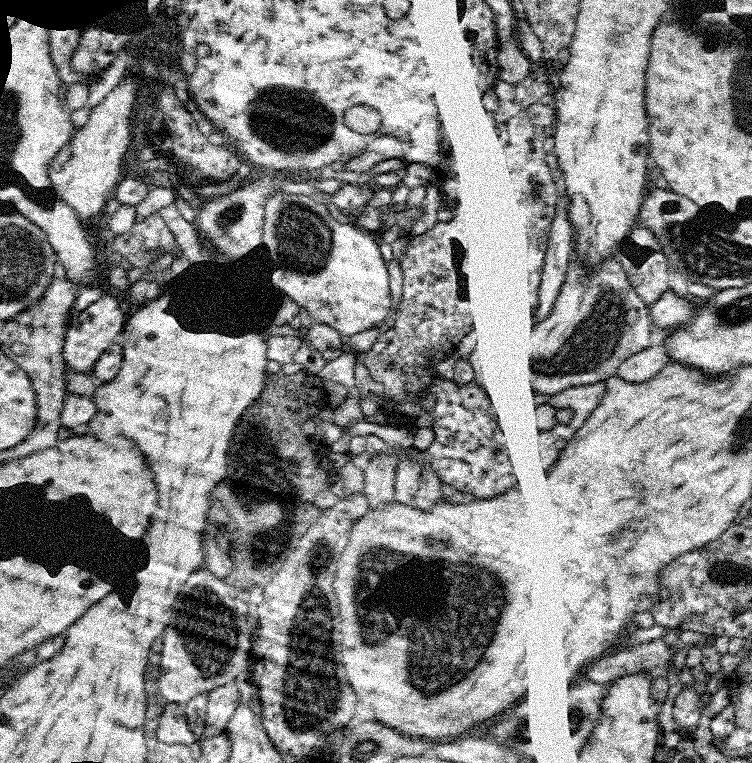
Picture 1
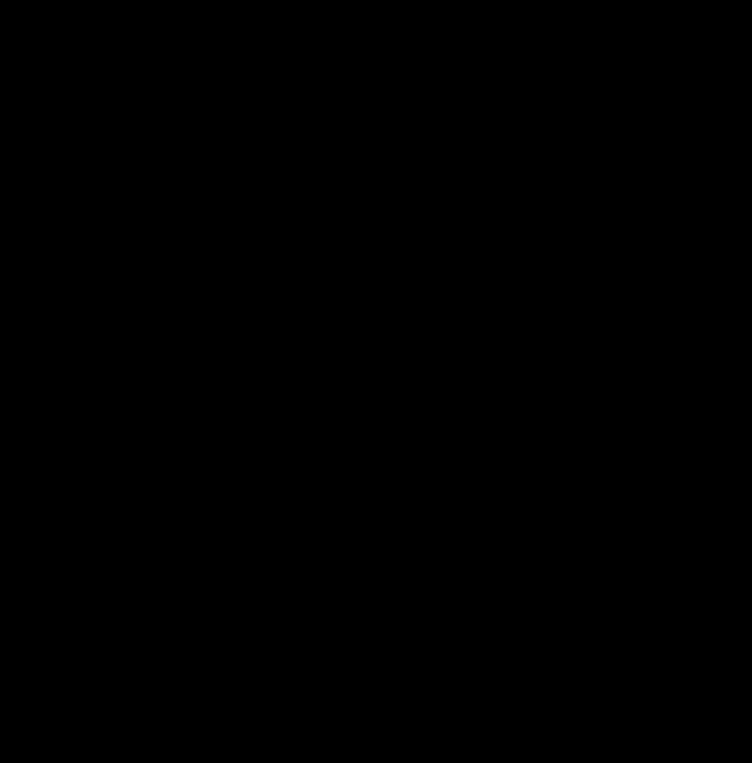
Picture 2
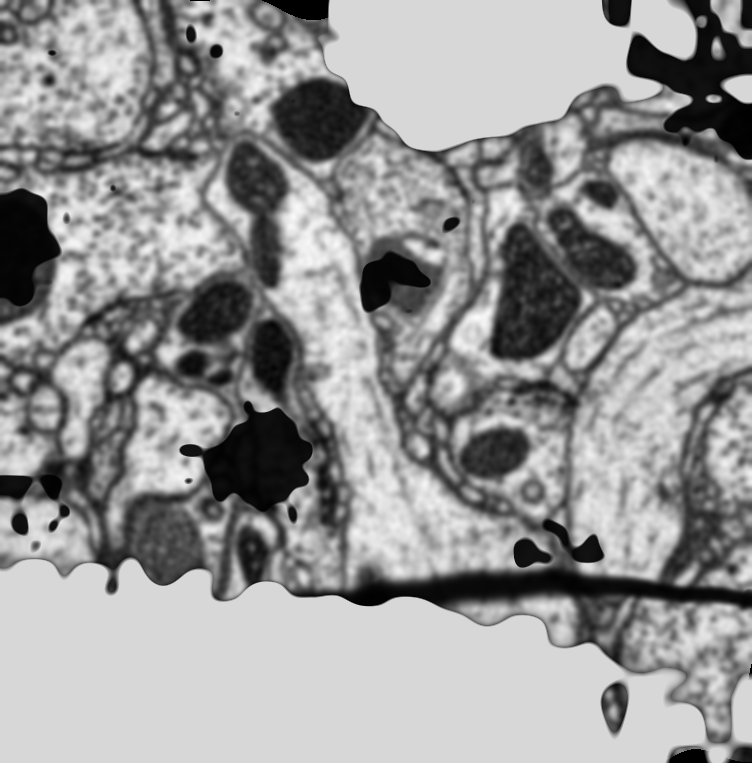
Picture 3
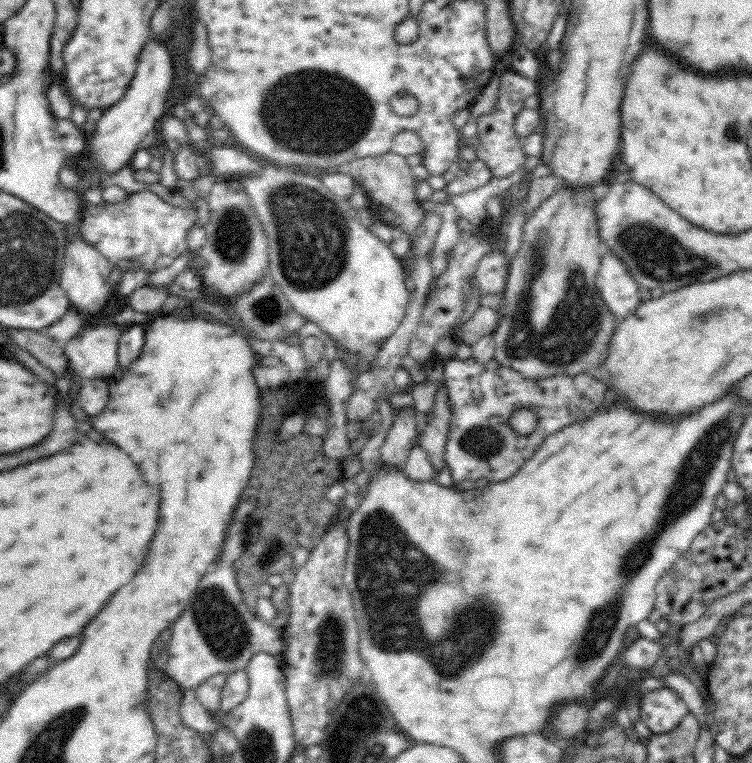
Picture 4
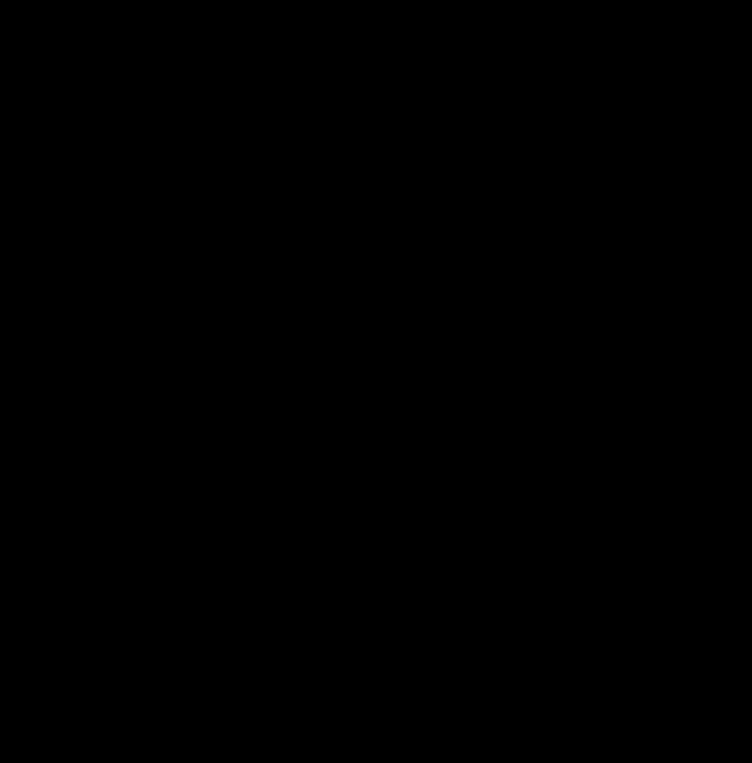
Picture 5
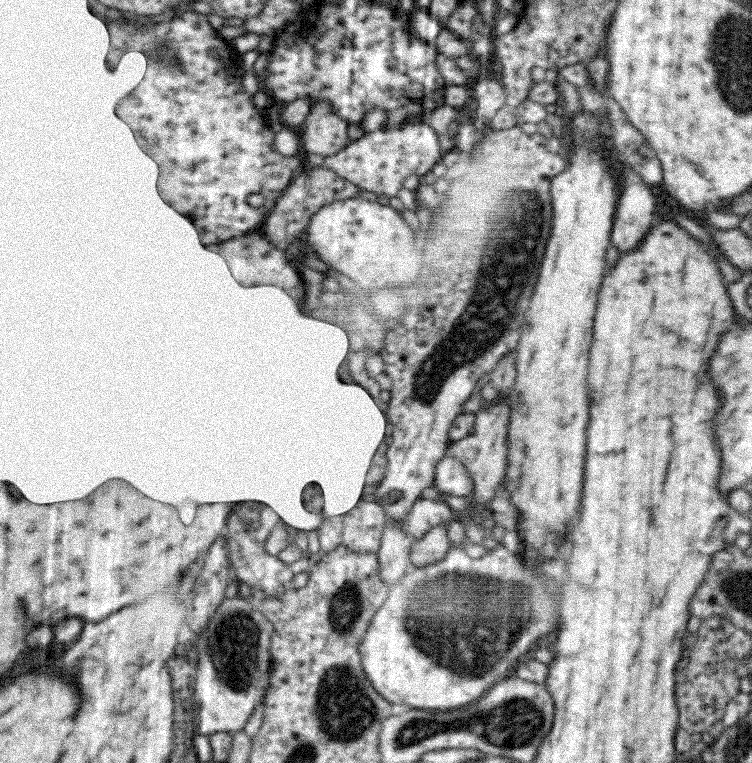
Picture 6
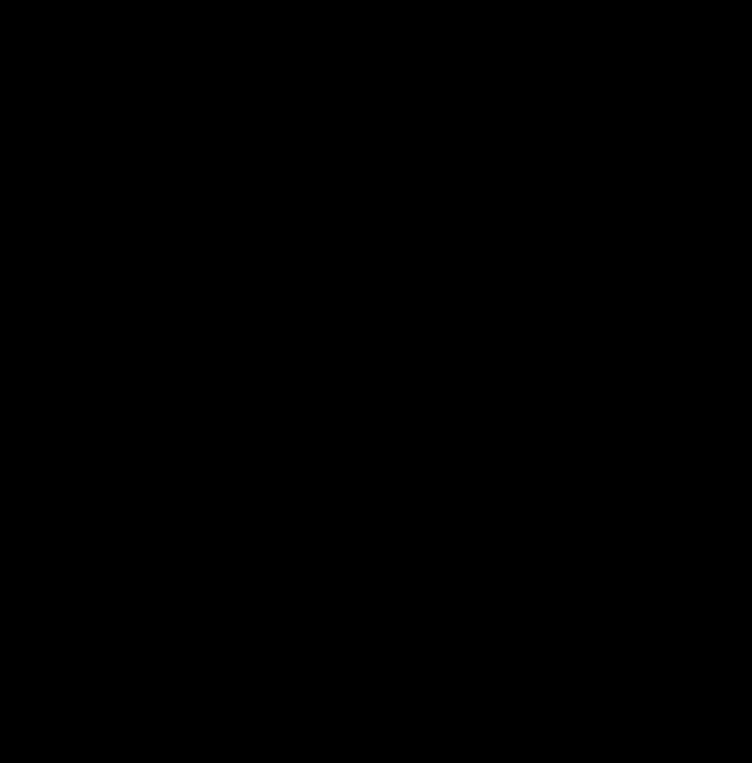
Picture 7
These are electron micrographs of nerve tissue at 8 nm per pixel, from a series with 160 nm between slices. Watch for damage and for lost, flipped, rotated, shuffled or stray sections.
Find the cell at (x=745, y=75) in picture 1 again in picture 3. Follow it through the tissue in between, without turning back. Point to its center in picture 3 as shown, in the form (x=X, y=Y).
(x=701, y=214)

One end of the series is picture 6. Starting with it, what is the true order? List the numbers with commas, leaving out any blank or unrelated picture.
6, 1, 4, 3

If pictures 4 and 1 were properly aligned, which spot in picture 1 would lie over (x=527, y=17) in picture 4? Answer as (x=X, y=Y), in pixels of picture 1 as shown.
(x=541, y=15)

